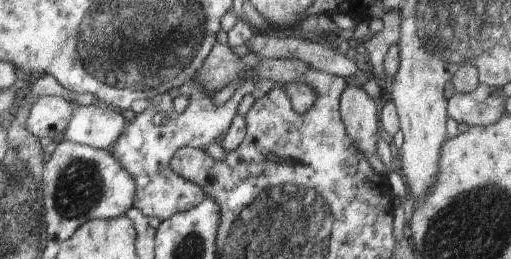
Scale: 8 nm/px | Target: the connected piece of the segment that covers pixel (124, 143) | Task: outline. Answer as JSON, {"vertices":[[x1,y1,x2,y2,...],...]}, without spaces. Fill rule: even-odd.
{"vertices":[[196,79,187,88,191,102,181,114,174,110,173,103,186,89,173,89,154,96,142,114,137,114,131,122,126,121,122,135,113,143,111,154,134,182,133,207,139,209,148,219,153,217,164,221,173,215,189,212,201,204,207,195,196,184,178,177,170,169,170,160,183,147,205,151,210,144,221,144,238,114,242,99,254,89,253,82,245,79,228,102,216,106,213,92,208,92]]}

